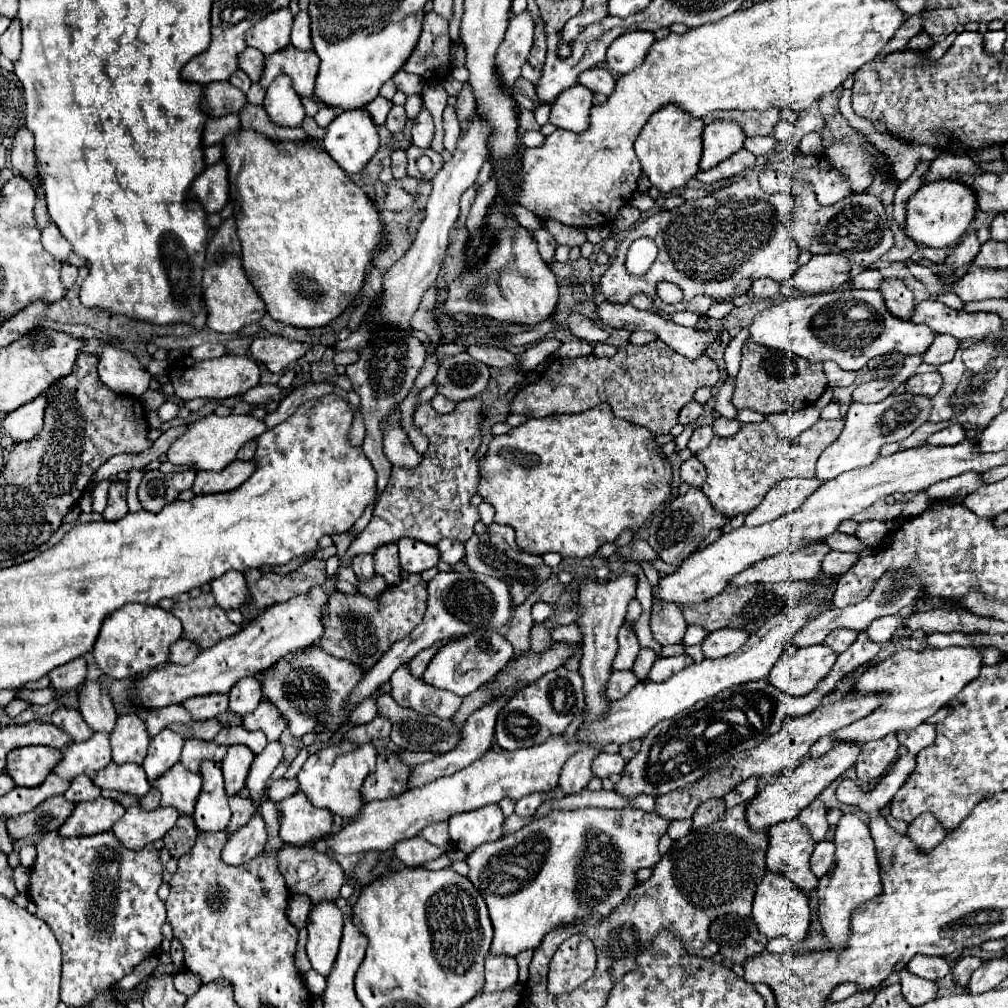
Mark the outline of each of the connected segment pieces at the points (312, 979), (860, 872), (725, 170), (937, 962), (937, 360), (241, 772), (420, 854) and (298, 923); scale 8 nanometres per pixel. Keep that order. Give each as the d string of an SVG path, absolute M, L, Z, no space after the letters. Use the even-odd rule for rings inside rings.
M310 969L308 973L304 973L304 983L306 983L308 991L314 997L320 997L324 993L324 989L326 989L326 979L320 973L316 973L314 969Z
M842 815L834 835L834 863L830 871L818 881L818 919L824 927L826 941L834 949L842 949L850 937L850 915L854 907L872 901L882 893L874 841L868 825L856 815Z
M740 149L738 153L734 153L732 157L728 157L728 159L722 161L722 163L718 163L716 167L712 167L712 169L708 169L708 171L700 171L700 173L696 175L696 179L702 181L702 183L716 183L716 181L720 181L720 179L728 179L728 177L740 175L742 171L750 169L754 163L756 163L756 157L754 157L750 151Z
M916 955L908 963L908 971L912 971L914 975L918 975L922 979L928 979L928 981L940 981L950 973L950 963L946 959L940 959L940 957Z
M936 335L934 343L930 345L930 349L924 353L924 363L940 367L942 363L948 363L954 359L954 353L958 349L958 343L954 337L950 335Z
M244 745L228 747L228 753L220 763L224 771L224 783L226 783L228 795L236 795L246 785L252 759L254 759L254 753L248 747Z
M416 835L416 839L404 839L404 843L396 843L394 855L406 865L406 867L420 867L430 859L436 859L442 855L442 849L428 843L422 835Z
M290 895L290 901L288 901L288 921L296 927L296 929L302 929L308 921L308 913L310 913L310 907L312 907L312 901L308 899L308 895Z

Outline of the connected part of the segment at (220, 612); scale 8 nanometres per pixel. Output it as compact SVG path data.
M200 593L196 599L176 603L172 613L182 621L184 637L192 639L200 649L208 649L242 629L242 625L226 617L226 611L216 603L212 593Z

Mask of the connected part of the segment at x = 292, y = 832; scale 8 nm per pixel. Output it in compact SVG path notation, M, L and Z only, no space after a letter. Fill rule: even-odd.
M302 791L276 803L280 837L288 845L308 845L314 837L332 833L332 813L328 809L314 807Z

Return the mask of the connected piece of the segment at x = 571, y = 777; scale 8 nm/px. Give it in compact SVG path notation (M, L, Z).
M584 747L564 763L562 773L560 773L560 781L558 781L558 787L562 789L564 795L580 793L586 789L588 781L594 777L592 769L590 769L594 755L596 755L594 749Z

